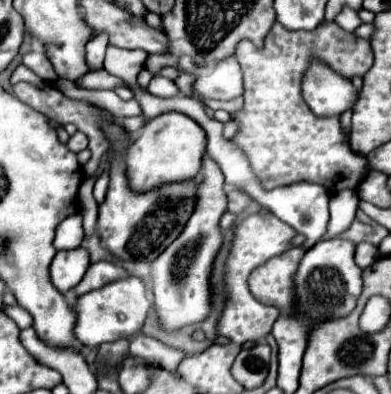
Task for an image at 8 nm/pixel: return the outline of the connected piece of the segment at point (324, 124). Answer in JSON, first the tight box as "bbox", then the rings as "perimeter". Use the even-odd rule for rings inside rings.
{"bbox":[231,22,374,194],"perimeter":[[[279,22],[273,24],[271,32],[265,36],[265,50],[257,50],[251,40],[241,40],[235,50],[235,58],[241,64],[243,86],[245,86],[245,104],[241,110],[231,114],[231,122],[237,122],[237,134],[231,138],[237,144],[249,164],[257,180],[265,190],[273,190],[281,184],[293,184],[297,180],[309,180],[321,184],[327,192],[339,194],[341,190],[357,190],[367,176],[367,158],[355,154],[349,144],[349,134],[343,130],[339,116],[315,116],[301,96],[301,80],[305,70],[309,68],[313,58],[319,58],[339,76],[353,80],[355,76],[363,78],[367,70],[373,66],[374,56],[368,40],[355,38],[353,34],[341,30],[335,22],[321,22],[311,32],[291,32],[283,28]]]}

